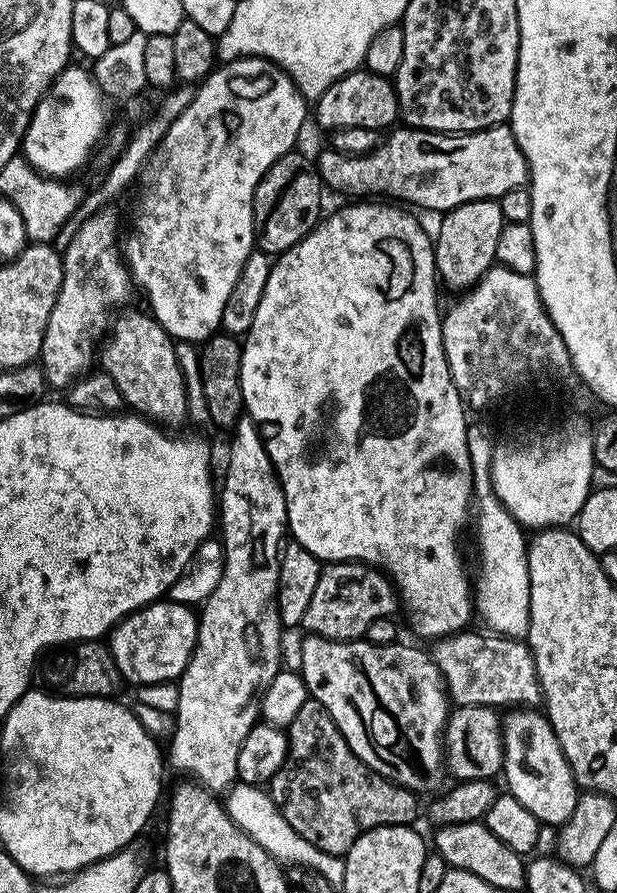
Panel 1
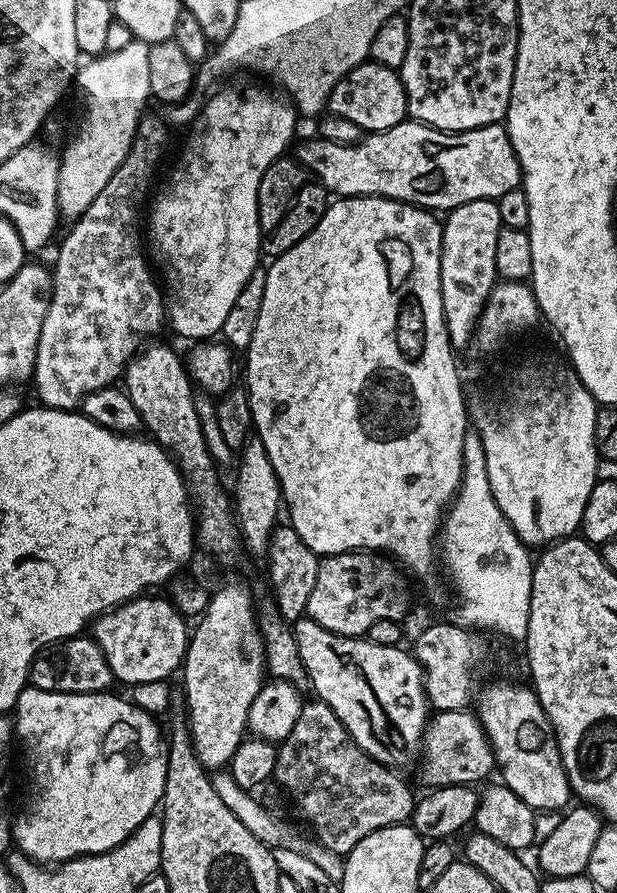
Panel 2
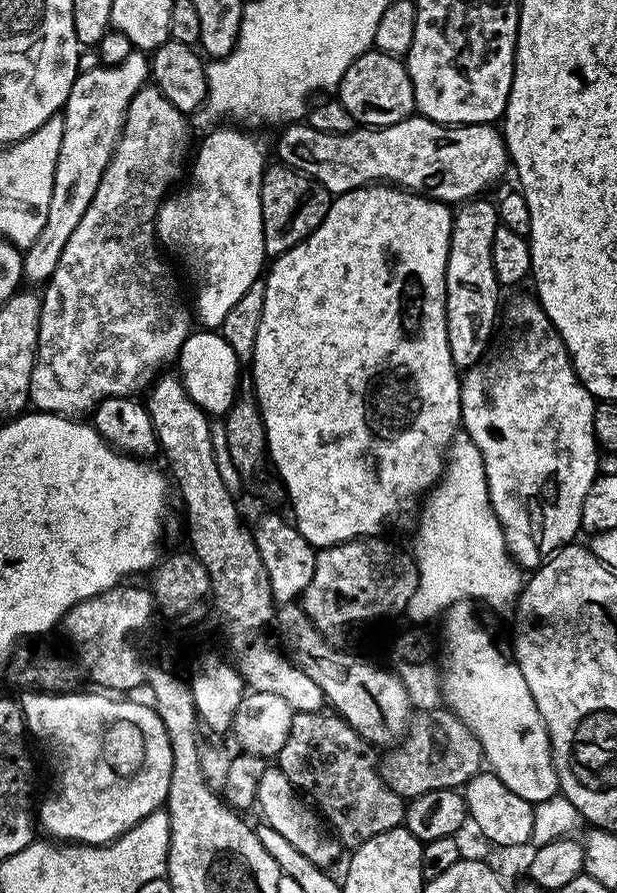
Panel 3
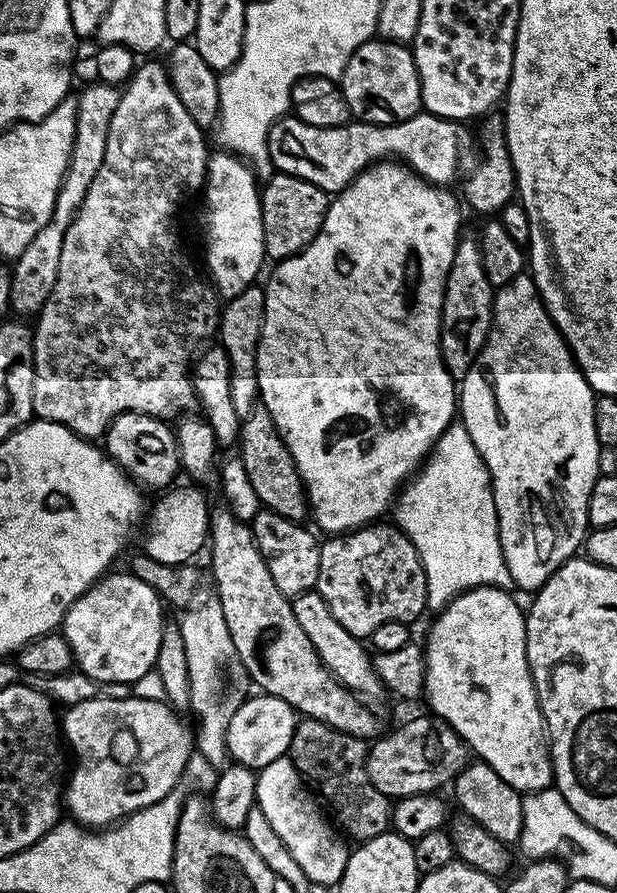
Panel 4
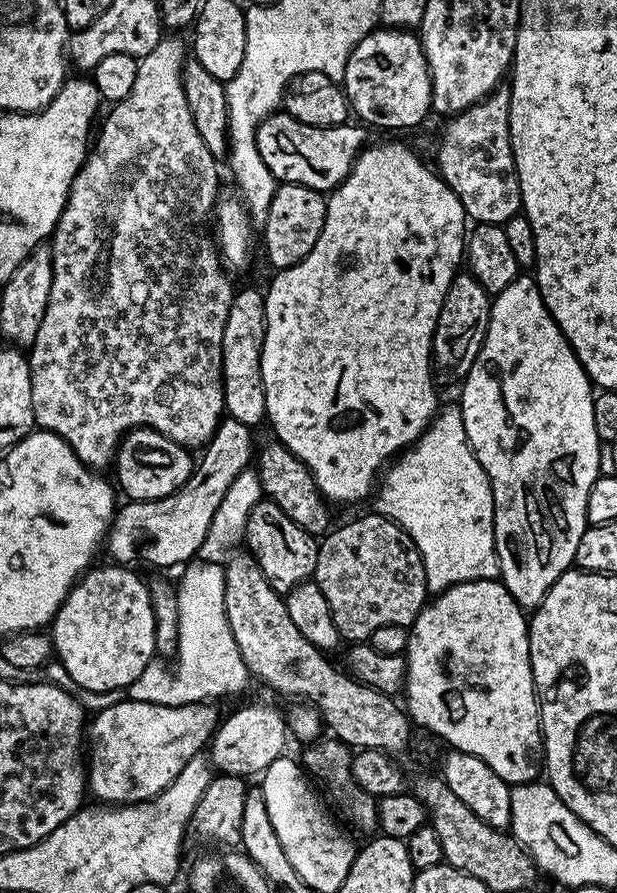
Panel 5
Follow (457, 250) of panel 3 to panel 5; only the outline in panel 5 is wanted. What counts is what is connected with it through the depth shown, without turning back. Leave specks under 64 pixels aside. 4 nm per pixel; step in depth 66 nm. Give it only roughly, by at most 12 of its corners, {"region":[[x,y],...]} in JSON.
{"region":[[457,271],[432,339],[441,385],[474,366],[492,300]]}

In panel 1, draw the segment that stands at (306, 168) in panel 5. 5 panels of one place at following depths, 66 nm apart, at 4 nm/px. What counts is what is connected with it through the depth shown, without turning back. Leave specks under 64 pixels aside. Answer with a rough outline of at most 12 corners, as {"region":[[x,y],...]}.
{"region":[[507,123],[396,126],[321,181],[435,214],[529,183]]}

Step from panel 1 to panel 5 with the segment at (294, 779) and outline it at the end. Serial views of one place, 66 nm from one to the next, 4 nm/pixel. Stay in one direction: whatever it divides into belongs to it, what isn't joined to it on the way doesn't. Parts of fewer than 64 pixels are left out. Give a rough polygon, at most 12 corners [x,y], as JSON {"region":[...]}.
{"region":[[305,743],[302,767],[349,829],[380,826],[377,797],[352,773],[353,749]]}

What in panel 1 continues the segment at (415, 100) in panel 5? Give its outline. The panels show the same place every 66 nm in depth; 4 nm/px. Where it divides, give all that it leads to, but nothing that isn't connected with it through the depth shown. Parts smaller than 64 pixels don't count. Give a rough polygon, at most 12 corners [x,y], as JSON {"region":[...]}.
{"region":[[346,74],[314,101],[329,133],[388,130],[400,107],[395,83]]}

